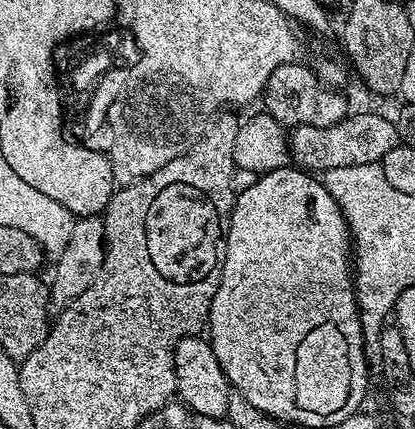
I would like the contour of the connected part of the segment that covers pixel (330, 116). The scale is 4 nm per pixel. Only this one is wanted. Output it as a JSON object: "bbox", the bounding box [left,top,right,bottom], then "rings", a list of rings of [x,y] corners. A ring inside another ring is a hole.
{"bbox":[261,60,348,128],"rings":[[[296,60],[289,64],[281,64],[281,68],[277,68],[277,72],[273,72],[273,76],[269,76],[269,80],[265,84],[261,95],[262,109],[273,120],[277,120],[280,126],[284,128],[294,128],[296,126],[312,126],[313,128],[329,128],[333,124],[337,124],[342,118],[348,117],[347,98],[338,89],[326,86],[319,79],[318,73],[314,69],[311,70],[307,66],[302,66],[302,61]]]}

